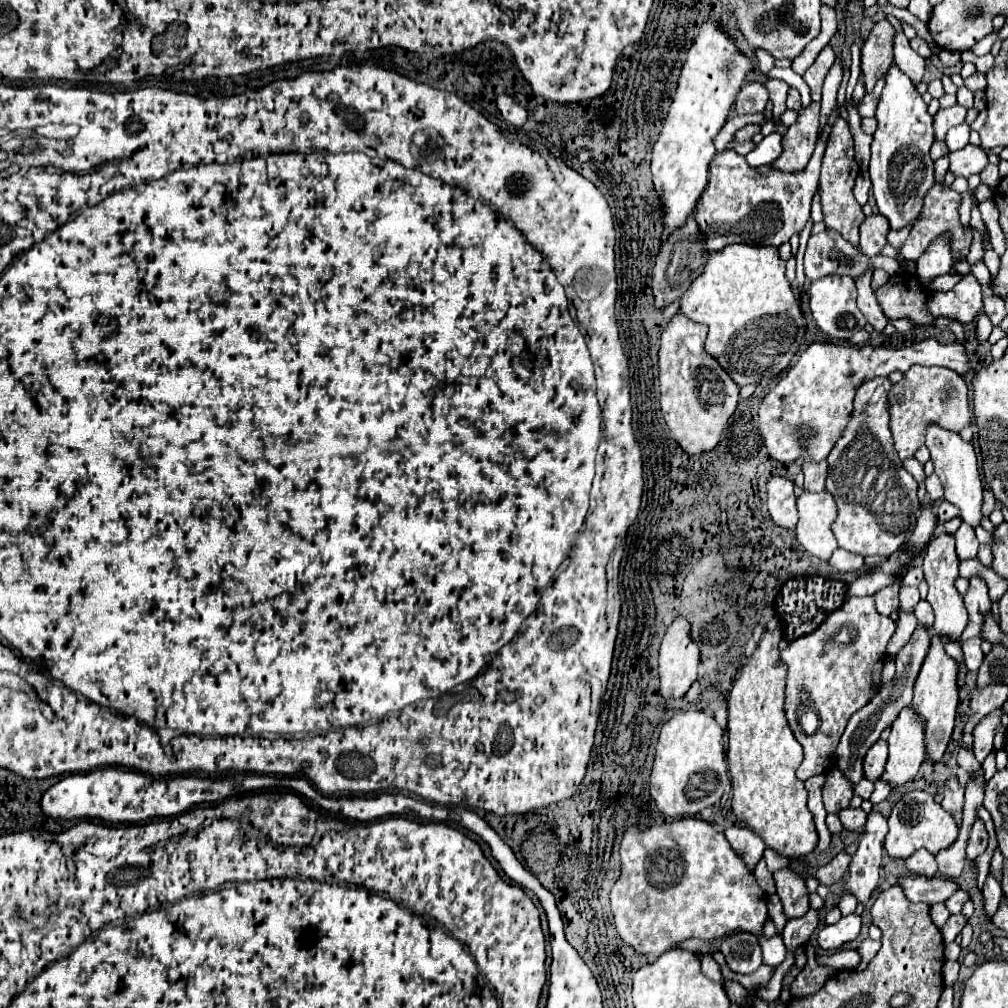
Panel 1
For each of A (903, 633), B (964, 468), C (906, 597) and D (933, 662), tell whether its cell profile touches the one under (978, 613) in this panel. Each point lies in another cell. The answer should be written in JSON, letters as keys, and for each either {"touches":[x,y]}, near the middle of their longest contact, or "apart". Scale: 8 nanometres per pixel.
{"A":"apart","B":"apart","C":"apart","D":"apart"}

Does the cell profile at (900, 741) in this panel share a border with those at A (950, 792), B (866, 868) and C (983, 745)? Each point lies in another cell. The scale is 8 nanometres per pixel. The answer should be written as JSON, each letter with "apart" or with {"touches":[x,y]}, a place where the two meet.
{"A":"apart","B":"apart","C":"apart"}

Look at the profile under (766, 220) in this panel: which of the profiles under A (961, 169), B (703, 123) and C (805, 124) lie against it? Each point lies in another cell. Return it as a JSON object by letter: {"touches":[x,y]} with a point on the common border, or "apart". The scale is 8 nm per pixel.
{"A":"apart","B":{"touches":[707,184]},"C":{"touches":[803,169]}}

